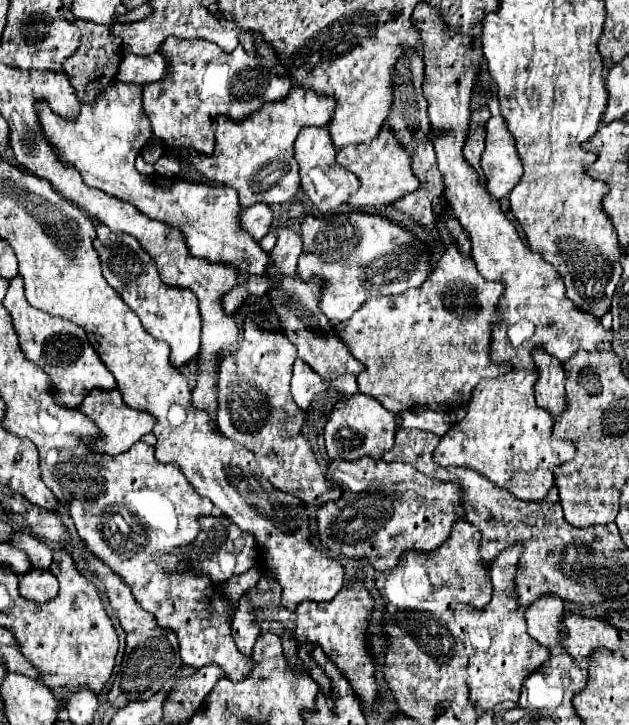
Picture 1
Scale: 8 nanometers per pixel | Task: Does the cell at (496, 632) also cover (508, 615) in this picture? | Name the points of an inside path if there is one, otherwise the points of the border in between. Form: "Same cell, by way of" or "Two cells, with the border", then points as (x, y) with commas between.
Same cell, by way of (506, 629)

